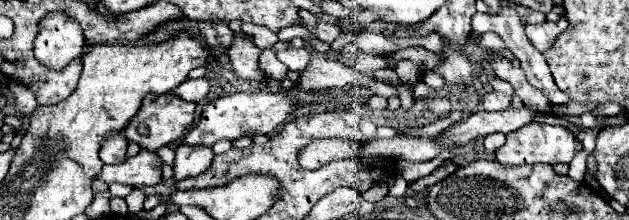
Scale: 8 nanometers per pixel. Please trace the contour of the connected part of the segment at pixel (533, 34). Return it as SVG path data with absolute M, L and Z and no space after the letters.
M560 18L558 22L544 22L544 24L536 24L536 26L526 26L526 36L534 48L538 48L540 52L546 52L566 28L568 28L566 18Z

